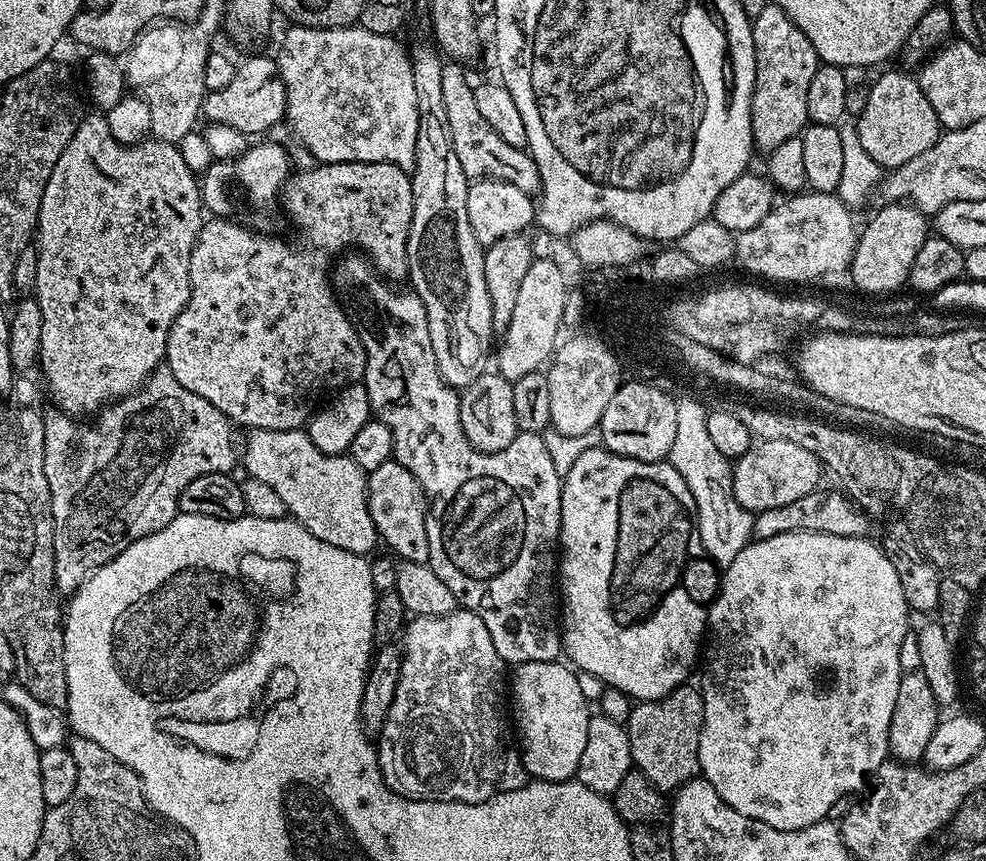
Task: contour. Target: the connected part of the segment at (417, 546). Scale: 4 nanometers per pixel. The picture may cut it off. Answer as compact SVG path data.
M395 458L382 462L378 470L367 473L368 477L368 509L370 518L376 527L376 535L381 541L388 543L387 551L395 554L401 561L410 563L427 564L428 555L430 554L430 538L426 538L426 510L428 503L424 497L422 486L406 466L402 466Z

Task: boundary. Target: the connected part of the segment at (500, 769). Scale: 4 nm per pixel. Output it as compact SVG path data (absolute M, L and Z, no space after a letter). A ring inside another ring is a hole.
M457 607L455 611L441 616L415 616L403 626L402 670L398 678L398 690L394 694L394 702L390 706L390 714L378 733L378 755L380 769L384 775L386 786L394 790L406 800L436 800L454 804L481 804L503 792L521 788L526 782L524 764L520 761L520 749L514 739L510 727L510 716L506 711L506 665L498 650L494 650L494 642L490 638L490 630L486 630L482 618L467 608Z

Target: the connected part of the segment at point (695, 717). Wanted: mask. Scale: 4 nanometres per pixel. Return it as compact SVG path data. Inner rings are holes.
M685 682L660 700L646 700L633 707L627 722L630 754L635 771L665 794L675 793L700 772L698 746L704 729L704 693Z

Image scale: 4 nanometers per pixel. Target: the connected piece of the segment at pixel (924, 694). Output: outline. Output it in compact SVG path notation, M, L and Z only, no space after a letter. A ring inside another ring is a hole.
M912 634L902 642L900 671L903 675L898 682L898 699L894 702L894 718L890 718L888 751L891 759L901 762L923 761L924 751L930 743L930 734L934 734L936 725L942 716L934 691L931 690L926 676L920 671L922 661L919 657L918 644L917 637Z

